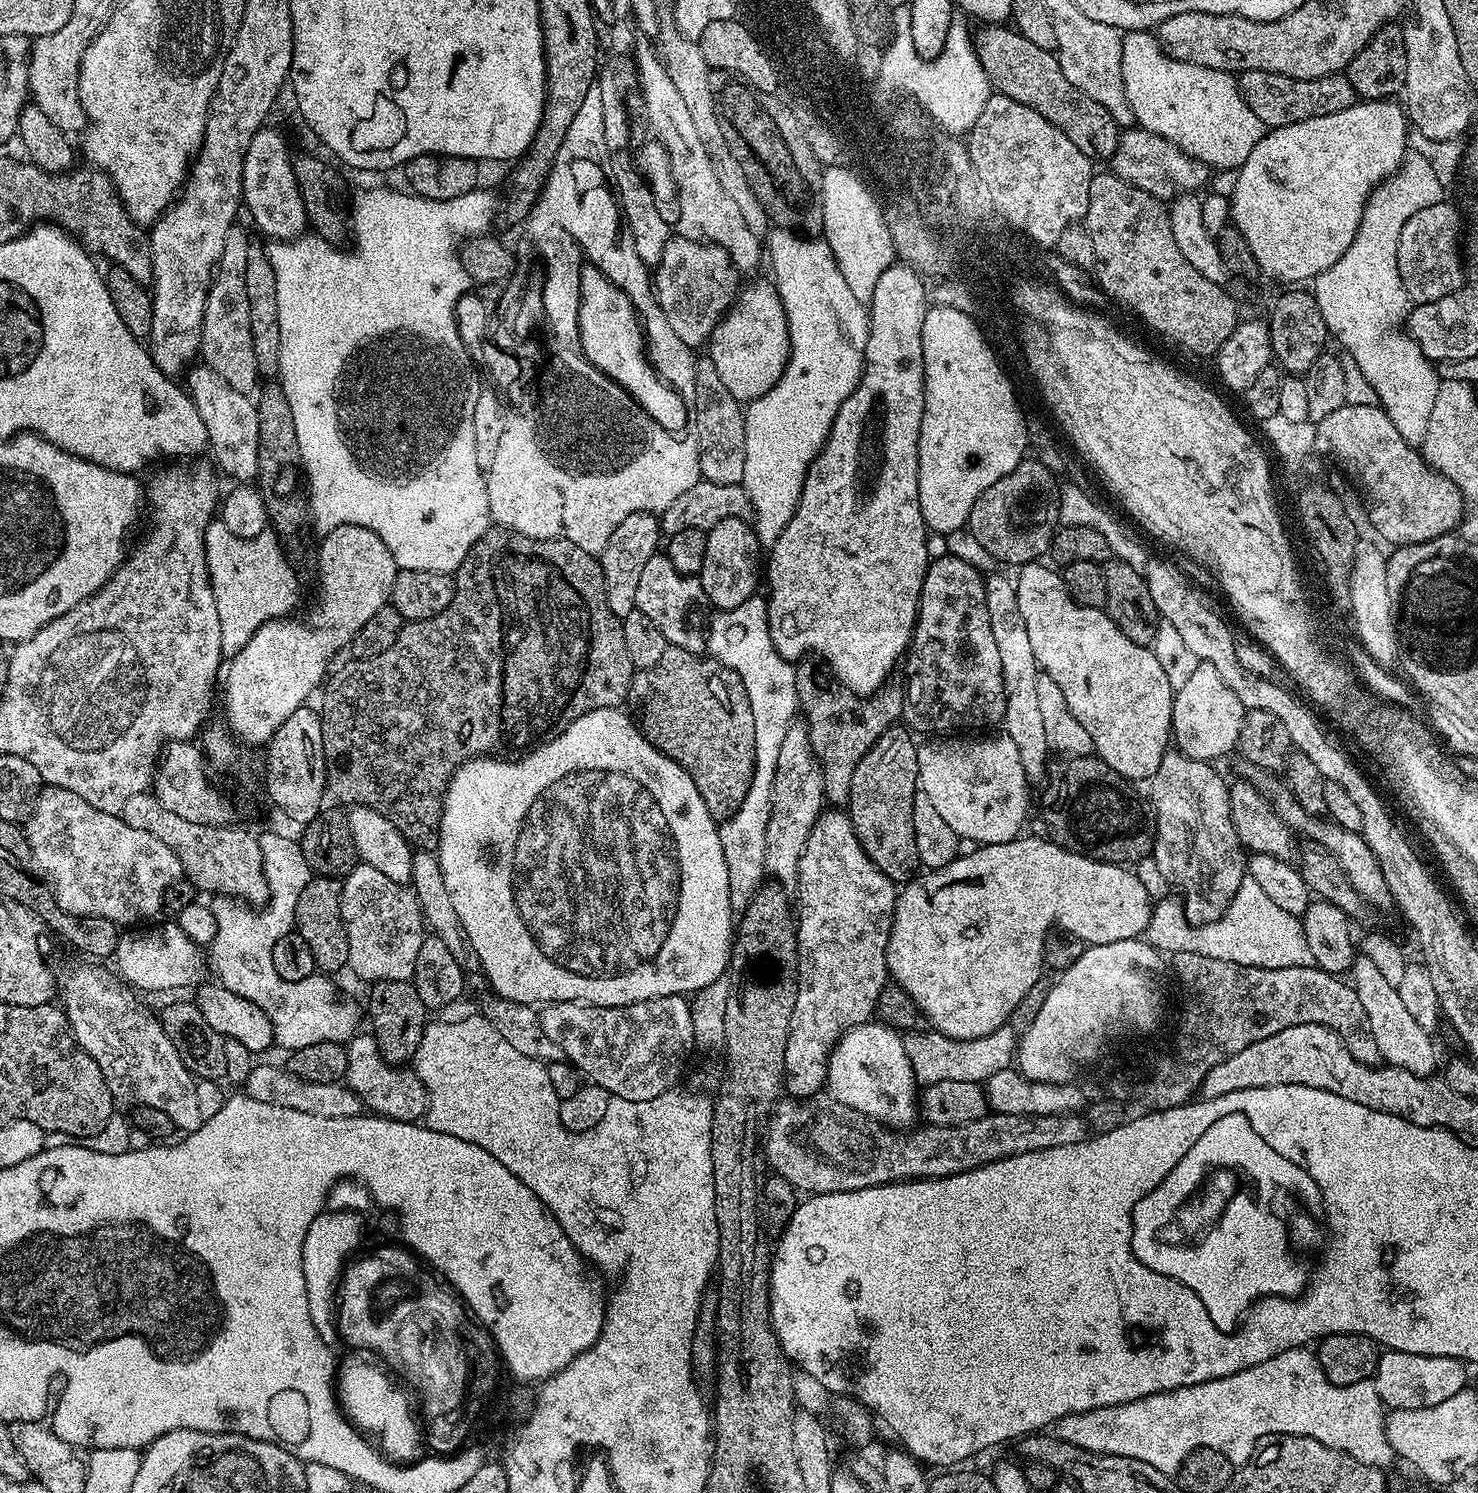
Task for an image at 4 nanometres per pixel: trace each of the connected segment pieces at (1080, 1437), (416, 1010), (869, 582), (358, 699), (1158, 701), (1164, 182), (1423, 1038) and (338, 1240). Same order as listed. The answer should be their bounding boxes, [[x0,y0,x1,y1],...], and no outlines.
[[1054,1347,1394,1477],[366,980,430,1066],[766,262,930,696],[318,526,633,853],[1014,562,1174,782],[1110,126,1210,202],[1350,954,1436,1076],[303,1210,359,1347]]

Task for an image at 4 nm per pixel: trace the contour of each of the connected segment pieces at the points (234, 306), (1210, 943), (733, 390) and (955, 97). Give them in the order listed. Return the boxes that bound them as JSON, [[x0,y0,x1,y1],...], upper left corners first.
[[199,226,262,396],[1144,875,1314,969],[706,278,789,402],[876,23,992,130]]

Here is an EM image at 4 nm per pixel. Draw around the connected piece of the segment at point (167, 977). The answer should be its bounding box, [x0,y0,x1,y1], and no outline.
[115,922,206,992]

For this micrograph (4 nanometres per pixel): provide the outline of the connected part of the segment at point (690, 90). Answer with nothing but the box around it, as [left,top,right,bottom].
[654,14,764,232]

